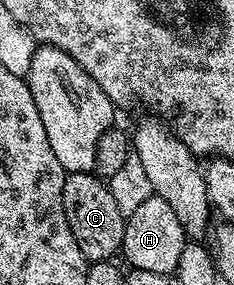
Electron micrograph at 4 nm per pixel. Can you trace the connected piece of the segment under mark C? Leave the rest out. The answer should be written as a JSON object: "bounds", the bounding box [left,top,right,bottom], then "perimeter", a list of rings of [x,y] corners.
{"bounds":[62,172,126,263],"perimeter":[[[95,172],[67,174],[62,187],[62,203],[74,243],[78,243],[78,251],[82,251],[89,263],[112,261],[115,253],[117,256],[123,250],[126,217],[118,211],[118,203],[114,203],[114,195],[110,195],[105,178],[96,176]]]}

